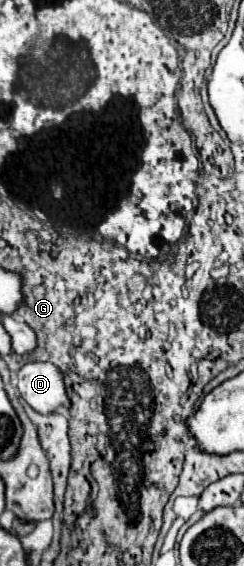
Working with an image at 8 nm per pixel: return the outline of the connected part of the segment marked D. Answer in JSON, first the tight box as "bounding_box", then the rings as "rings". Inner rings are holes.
{"bounding_box":[18,362,70,414],"rings":[[[28,362],[18,370],[20,396],[40,414],[68,408],[70,400],[62,384],[62,372],[50,362]]]}

